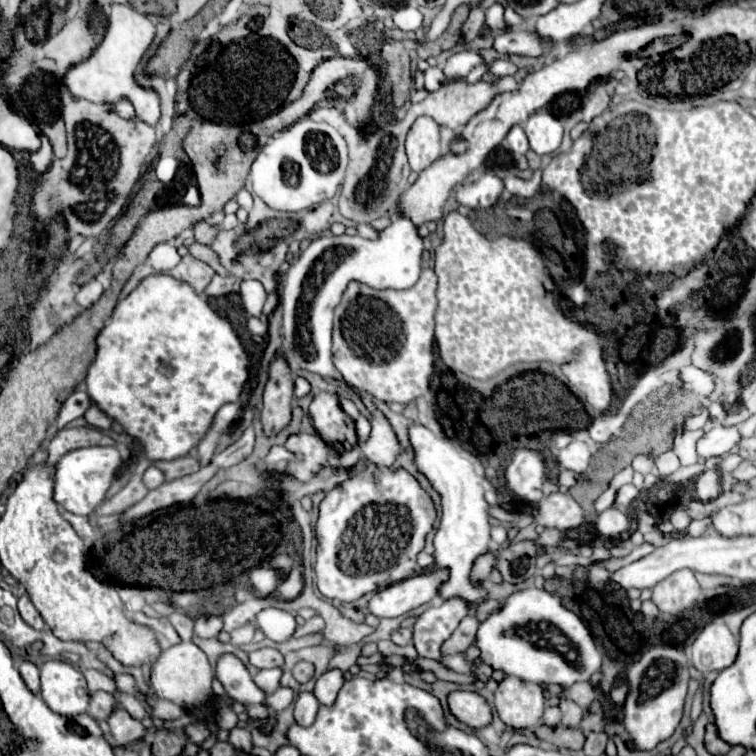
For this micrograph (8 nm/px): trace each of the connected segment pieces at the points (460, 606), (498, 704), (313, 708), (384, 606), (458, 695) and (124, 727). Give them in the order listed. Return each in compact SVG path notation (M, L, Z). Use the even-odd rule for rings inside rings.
M451 597L429 607L413 627L413 643L421 657L441 659L441 643L451 637L459 621L471 611L465 599Z
M505 677L495 691L495 709L501 721L513 729L537 727L543 721L543 689L535 683L521 683Z
M301 693L295 701L295 713L293 713L295 723L301 727L309 727L315 721L317 709L319 709L319 701L315 699L315 695L313 693Z
M433 569L385 589L379 589L373 599L369 599L367 609L377 617L399 617L407 611L433 601L439 595L441 585L449 579L449 569Z
M455 691L449 695L449 709L451 713L465 725L473 729L487 727L491 723L491 709L487 701L471 691Z
M123 707L115 709L109 715L109 727L111 727L113 739L119 747L129 747L131 743L143 739L143 735L145 735L143 725L139 721L135 721Z

